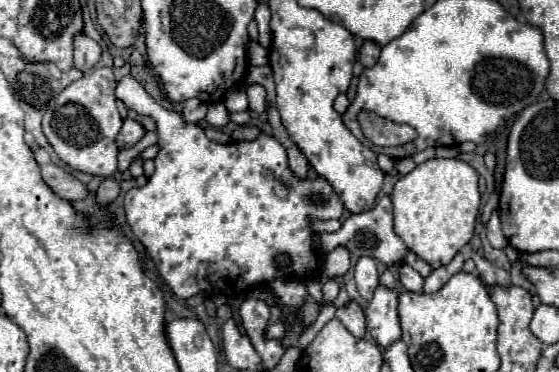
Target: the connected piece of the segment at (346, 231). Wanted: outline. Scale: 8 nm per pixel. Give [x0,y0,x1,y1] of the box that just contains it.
[316,196,406,264]

